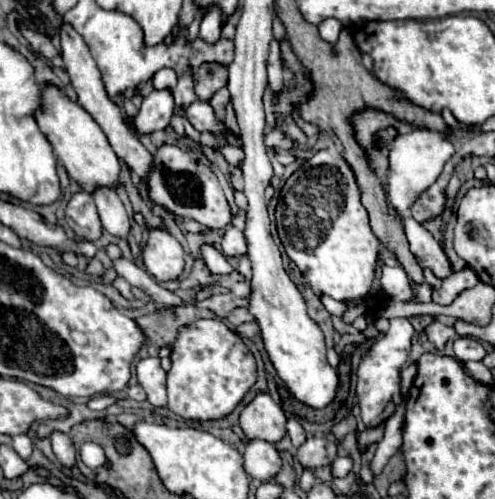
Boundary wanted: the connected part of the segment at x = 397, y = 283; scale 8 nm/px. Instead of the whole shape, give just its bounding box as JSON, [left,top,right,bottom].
[381,266,411,300]

